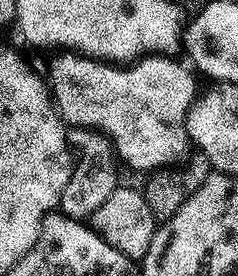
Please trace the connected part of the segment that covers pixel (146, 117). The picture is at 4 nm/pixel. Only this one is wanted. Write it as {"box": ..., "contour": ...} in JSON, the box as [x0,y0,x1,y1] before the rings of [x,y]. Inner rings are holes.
{"box":[47,52,199,172],"contour":[[[61,52],[58,55],[49,66],[47,81],[62,122],[73,128],[101,131],[112,142],[118,159],[124,165],[126,162],[133,170],[153,172],[172,163],[172,158],[179,157],[185,146],[190,145],[185,118],[199,92],[199,85],[193,79],[194,71],[184,61],[176,62],[178,59],[173,56],[146,56],[124,66],[86,58],[84,54],[76,52]]]}

